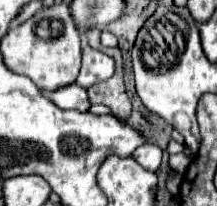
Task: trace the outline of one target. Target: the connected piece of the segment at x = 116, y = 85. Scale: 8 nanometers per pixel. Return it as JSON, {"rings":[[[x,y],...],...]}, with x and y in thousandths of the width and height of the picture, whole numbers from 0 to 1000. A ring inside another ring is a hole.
{"rings":[[[452,218],[452,238],[470,238],[488,267],[507,267],[525,296],[535,296],[535,345],[507,383],[433,413],[406,432],[406,471],[415,471],[415,500],[470,500],[470,510],[498,510],[516,529],[516,549],[553,578],[581,578],[599,558],[599,481],[581,461],[581,432],[571,432],[571,393],[562,393],[562,267],[553,267],[553,238],[544,228],[470,228]]]}

